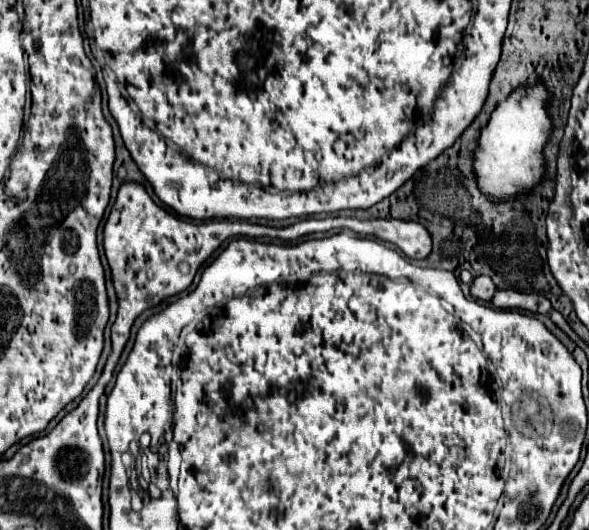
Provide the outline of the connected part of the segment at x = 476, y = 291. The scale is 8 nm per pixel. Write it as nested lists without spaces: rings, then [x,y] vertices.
[[[477,276],[473,282],[471,282],[471,296],[477,298],[477,300],[483,300],[483,302],[489,302],[495,294],[495,284],[489,276]]]

